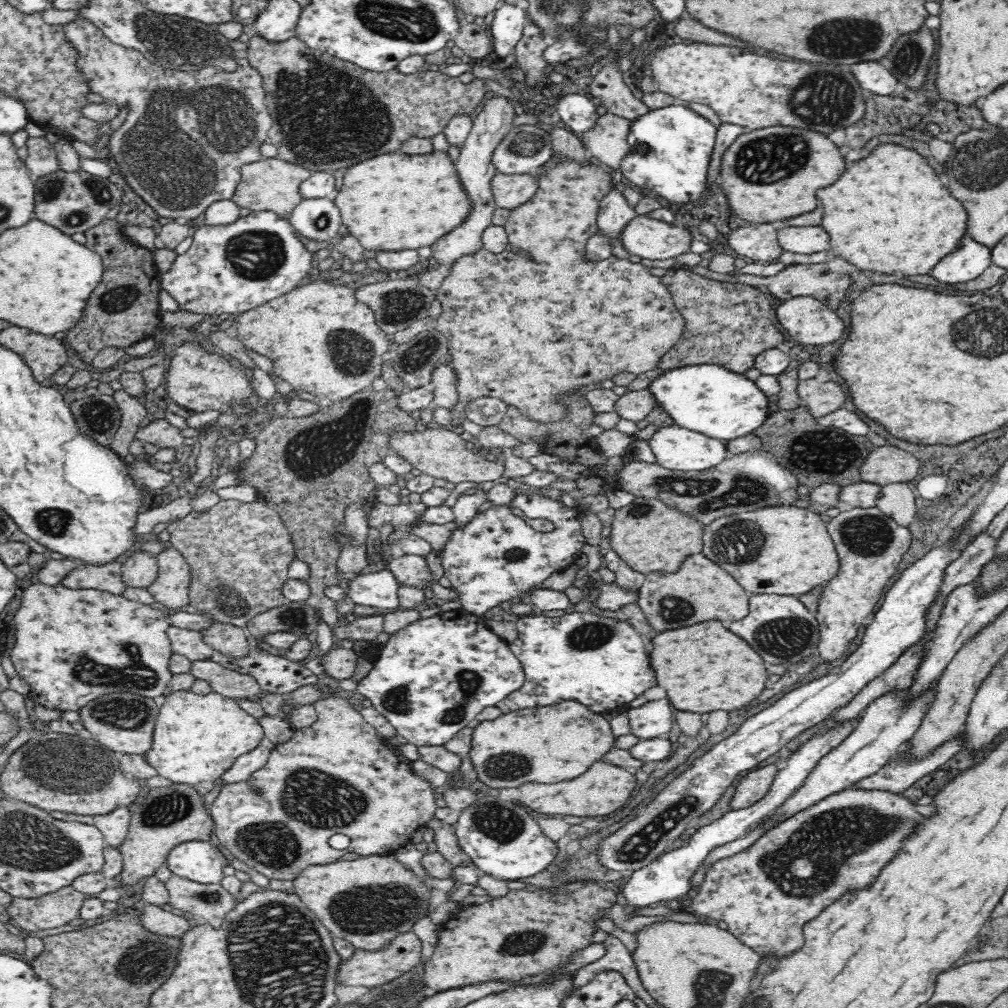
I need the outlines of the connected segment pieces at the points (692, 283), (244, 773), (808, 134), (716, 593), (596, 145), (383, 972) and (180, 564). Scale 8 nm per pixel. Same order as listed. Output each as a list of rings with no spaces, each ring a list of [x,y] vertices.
[[[679,267],[667,269],[664,275],[660,277],[660,281],[670,291],[676,308],[680,310],[686,320],[686,330],[683,335],[658,360],[658,367],[661,370],[699,364],[717,364],[732,372],[745,375],[748,370],[754,367],[754,360],[758,355],[761,355],[765,350],[778,346],[784,340],[780,330],[772,324],[772,318],[770,318],[772,305],[766,300],[767,293],[764,289],[744,283],[724,282],[706,278],[694,274],[686,268]]]
[[[264,738],[260,740],[260,744],[254,750],[250,750],[250,752],[240,756],[228,769],[228,772],[221,776],[223,784],[246,780],[252,772],[256,772],[258,768],[262,768],[268,762],[270,751],[274,747],[270,739]]]
[[[790,126],[748,132],[741,134],[722,155],[719,178],[734,214],[750,224],[812,212],[816,208],[816,190],[834,184],[846,170],[844,156],[826,134]]]
[[[704,554],[686,556],[676,572],[654,571],[645,576],[636,604],[642,609],[648,625],[662,630],[670,620],[672,626],[680,618],[688,618],[692,610],[692,624],[706,620],[742,620],[748,614],[748,592],[714,561]]]
[[[605,113],[598,117],[590,130],[580,132],[580,141],[592,160],[609,170],[618,170],[626,153],[632,152],[627,141],[630,122],[621,116]]]
[[[414,931],[400,932],[388,945],[378,950],[356,948],[349,958],[342,958],[338,962],[336,982],[338,985],[346,984],[346,986],[377,987],[408,972],[412,966],[420,962],[421,954],[422,942]]]
[[[170,547],[155,554],[157,576],[147,588],[150,594],[170,610],[189,606],[191,568],[182,553]]]

